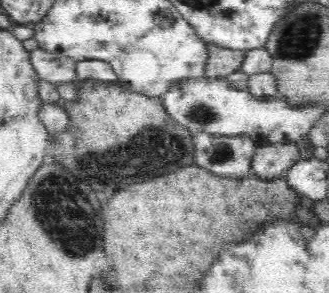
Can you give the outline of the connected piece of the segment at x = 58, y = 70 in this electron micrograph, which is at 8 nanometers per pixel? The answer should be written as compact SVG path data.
M38 48L30 52L30 61L37 75L45 81L57 84L75 83L78 80L78 62L65 55Z

